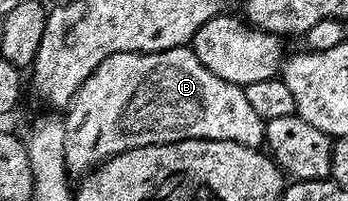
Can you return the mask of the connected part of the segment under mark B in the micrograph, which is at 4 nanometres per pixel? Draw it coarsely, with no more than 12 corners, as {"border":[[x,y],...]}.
{"border":[[190,47],[105,59],[65,113],[67,167],[200,137],[259,149],[243,86]]}

